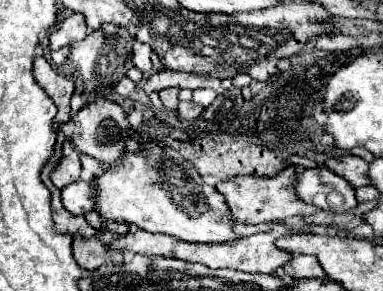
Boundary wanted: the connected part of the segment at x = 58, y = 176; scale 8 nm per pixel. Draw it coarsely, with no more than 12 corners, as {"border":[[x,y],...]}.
{"border":[[70,143],[64,157],[52,173],[58,189],[78,181],[80,159]]}

